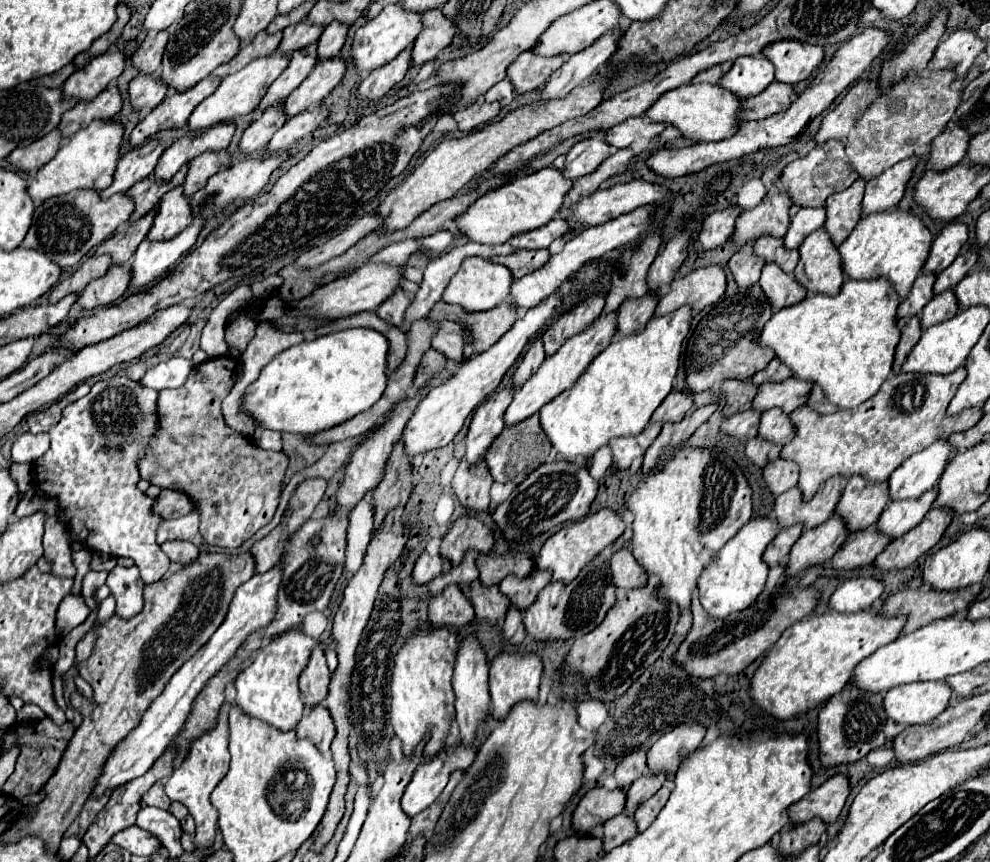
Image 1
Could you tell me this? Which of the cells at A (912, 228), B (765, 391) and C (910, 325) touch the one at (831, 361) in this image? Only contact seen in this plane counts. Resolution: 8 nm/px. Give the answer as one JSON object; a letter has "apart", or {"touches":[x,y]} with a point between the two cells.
{"A":{"touches":[877,278]},"B":{"touches":[802,380]},"C":{"touches":[896,345]}}

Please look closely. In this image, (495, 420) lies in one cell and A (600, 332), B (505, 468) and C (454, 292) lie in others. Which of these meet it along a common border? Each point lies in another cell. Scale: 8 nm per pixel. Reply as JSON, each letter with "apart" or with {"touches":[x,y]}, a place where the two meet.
{"A":{"touches":[507,407]},"B":{"touches":[492,442]},"C":"apart"}

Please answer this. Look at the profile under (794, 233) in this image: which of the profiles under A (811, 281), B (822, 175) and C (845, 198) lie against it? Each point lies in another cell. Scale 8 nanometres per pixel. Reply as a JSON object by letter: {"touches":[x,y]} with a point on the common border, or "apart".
{"A":{"touches":[807,235]},"B":{"touches":[811,207]},"C":{"touches":[825,216]}}

